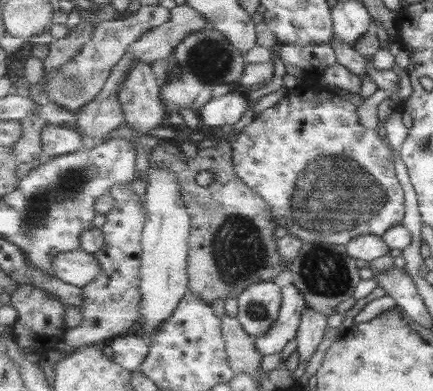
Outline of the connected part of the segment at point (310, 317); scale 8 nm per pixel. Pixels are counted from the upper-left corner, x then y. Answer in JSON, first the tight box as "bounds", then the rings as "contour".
{"bounds":[296,307,328,362],"contour":[[[308,307],[303,312],[299,331],[296,338],[296,350],[298,352],[298,360],[302,362],[310,362],[314,352],[318,350],[324,331],[328,326],[328,315],[316,312],[312,307]]]}

